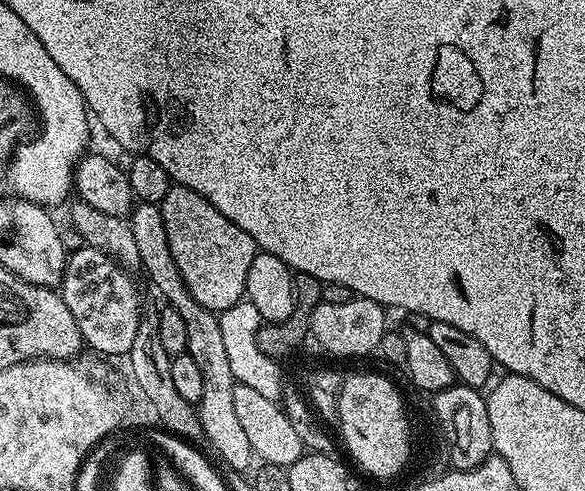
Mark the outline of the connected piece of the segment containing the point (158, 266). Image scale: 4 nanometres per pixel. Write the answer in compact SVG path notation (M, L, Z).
M139 202L132 209L129 221L137 243L137 256L142 273L147 273L148 280L159 289L160 296L167 301L164 303L175 310L177 316L181 316L181 320L185 320L185 333L189 335L186 354L193 356L193 361L201 371L201 400L197 403L197 413L206 445L209 444L215 449L214 457L227 470L246 471L246 466L253 461L253 453L249 439L241 428L240 418L233 408L233 392L237 383L233 376L233 368L229 368L225 340L221 337L219 314L197 304L197 300L193 300L193 296L185 288L181 272L177 272L173 252L169 252L169 236L165 236L165 220L161 220L158 205Z

